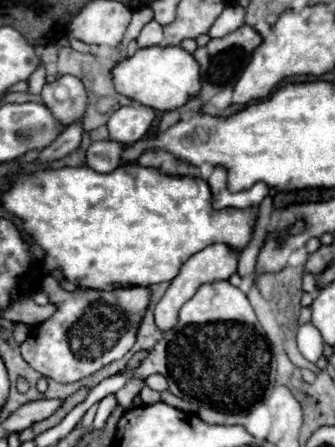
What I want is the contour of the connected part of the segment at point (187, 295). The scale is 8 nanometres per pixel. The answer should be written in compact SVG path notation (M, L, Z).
M212 244L212 246L206 246L204 250L196 252L194 256L190 256L188 262L182 266L180 274L172 280L164 298L156 304L156 312L154 312L156 326L160 330L172 328L172 324L176 324L176 312L182 308L182 304L186 300L192 298L192 292L196 292L196 288L200 288L200 284L206 284L206 282L212 282L212 280L228 280L238 268L238 256L240 256L240 252L230 248L228 244Z

